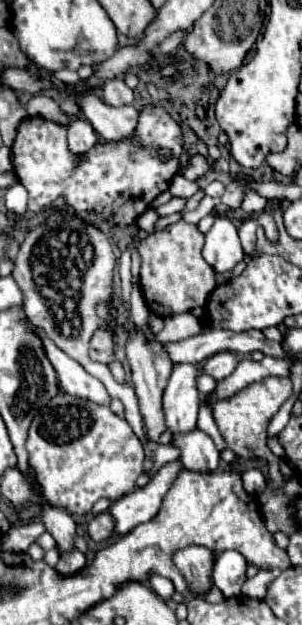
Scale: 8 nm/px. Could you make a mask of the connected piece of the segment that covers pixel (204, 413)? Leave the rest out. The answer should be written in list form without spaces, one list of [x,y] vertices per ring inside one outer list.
[[[202,403],[202,407],[200,407],[200,413],[198,413],[198,425],[196,425],[200,431],[204,431],[206,435],[210,435],[212,437],[212,441],[216,443],[216,447],[220,449],[220,451],[224,451],[226,449],[226,441],[222,439],[222,435],[220,435],[220,431],[218,431],[218,427],[216,427],[216,423],[214,423],[214,417],[212,417],[212,411],[210,411],[210,407],[208,405],[204,405]]]

